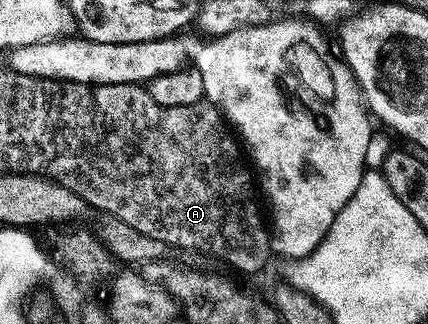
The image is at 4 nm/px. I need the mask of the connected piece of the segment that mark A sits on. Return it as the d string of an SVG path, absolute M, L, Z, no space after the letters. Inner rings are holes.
M137 83L107 85L107 89L101 89L97 93L97 103L99 103L99 109L101 109L101 115L103 115L103 121L105 121L105 143L103 143L103 151L101 151L105 157L95 161L95 167L93 167L93 173L89 173L89 179L59 179L56 181L57 185L77 193L77 197L81 197L87 202L88 208L95 210L96 207L96 212L117 217L121 221L125 221L125 225L131 225L137 233L161 241L168 248L180 247L183 251L200 251L203 255L212 255L213 258L228 263L233 270L244 271L247 275L261 270L266 265L267 258L272 258L273 255L269 227L265 222L264 212L262 215L259 212L258 205L255 204L254 193L250 191L252 172L249 170L245 159L245 164L243 164L243 159L239 156L239 151L241 152L240 144L237 142L236 136L229 130L228 124L218 107L212 107L206 101L194 103L191 107L157 105L157 101L153 101L153 97L149 97L146 86Z

